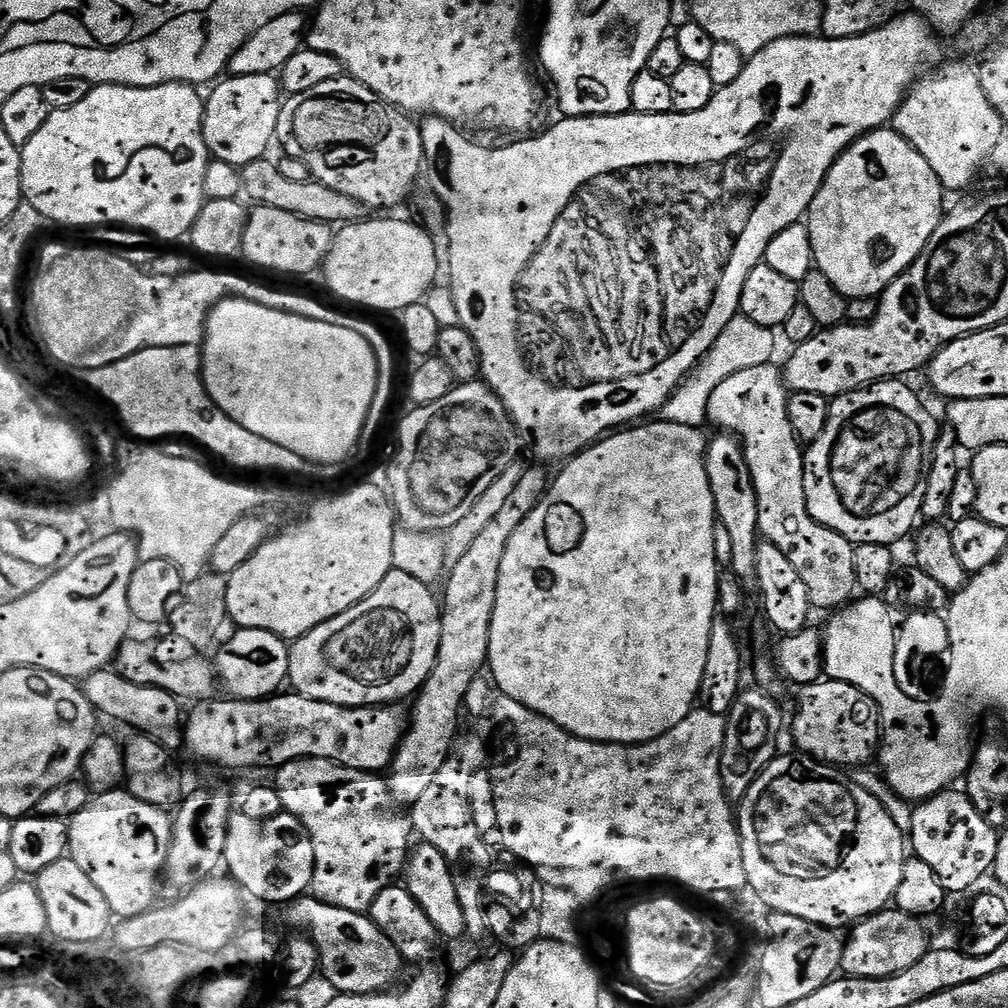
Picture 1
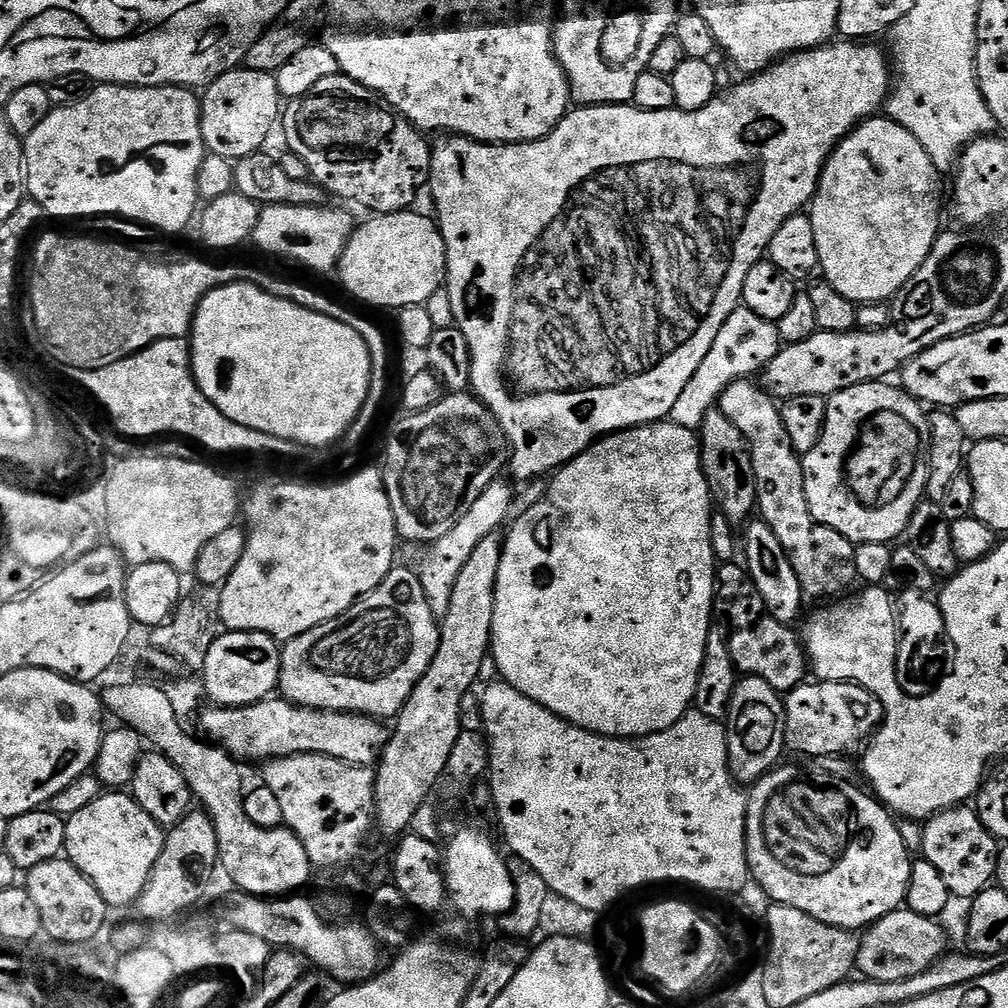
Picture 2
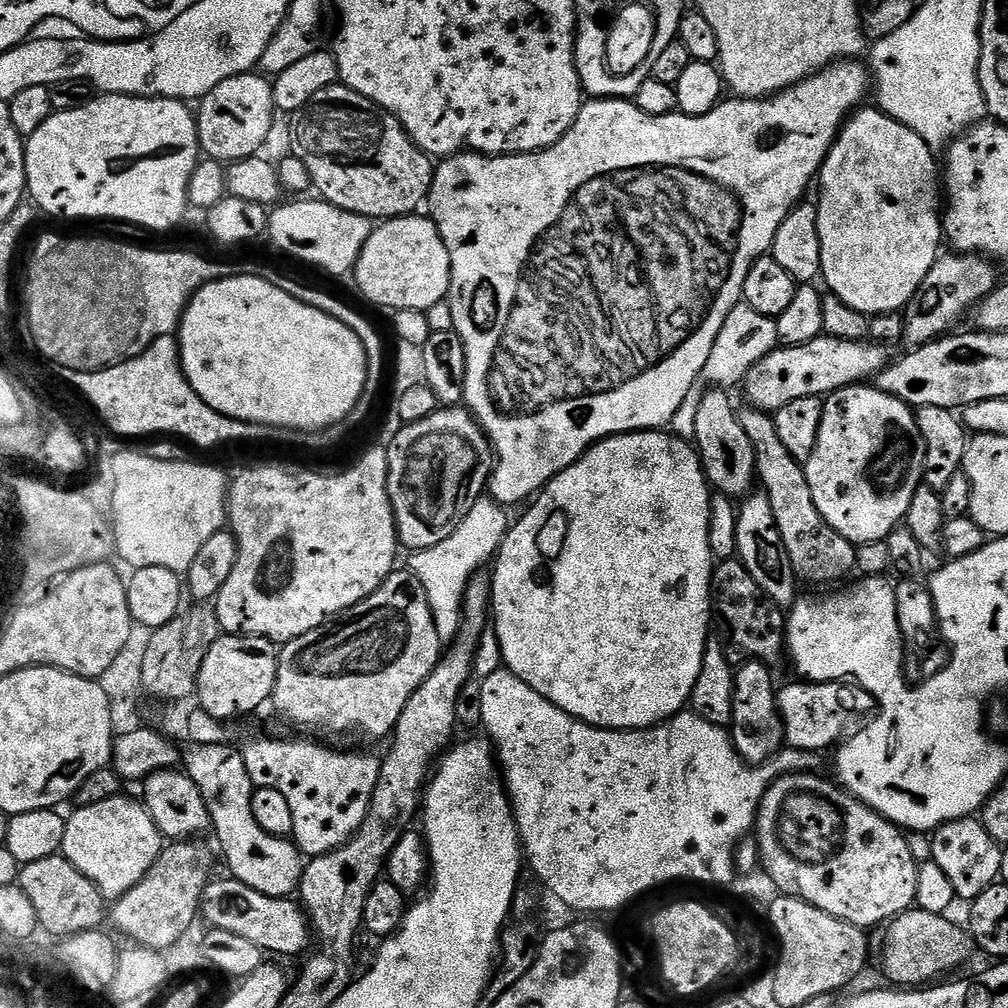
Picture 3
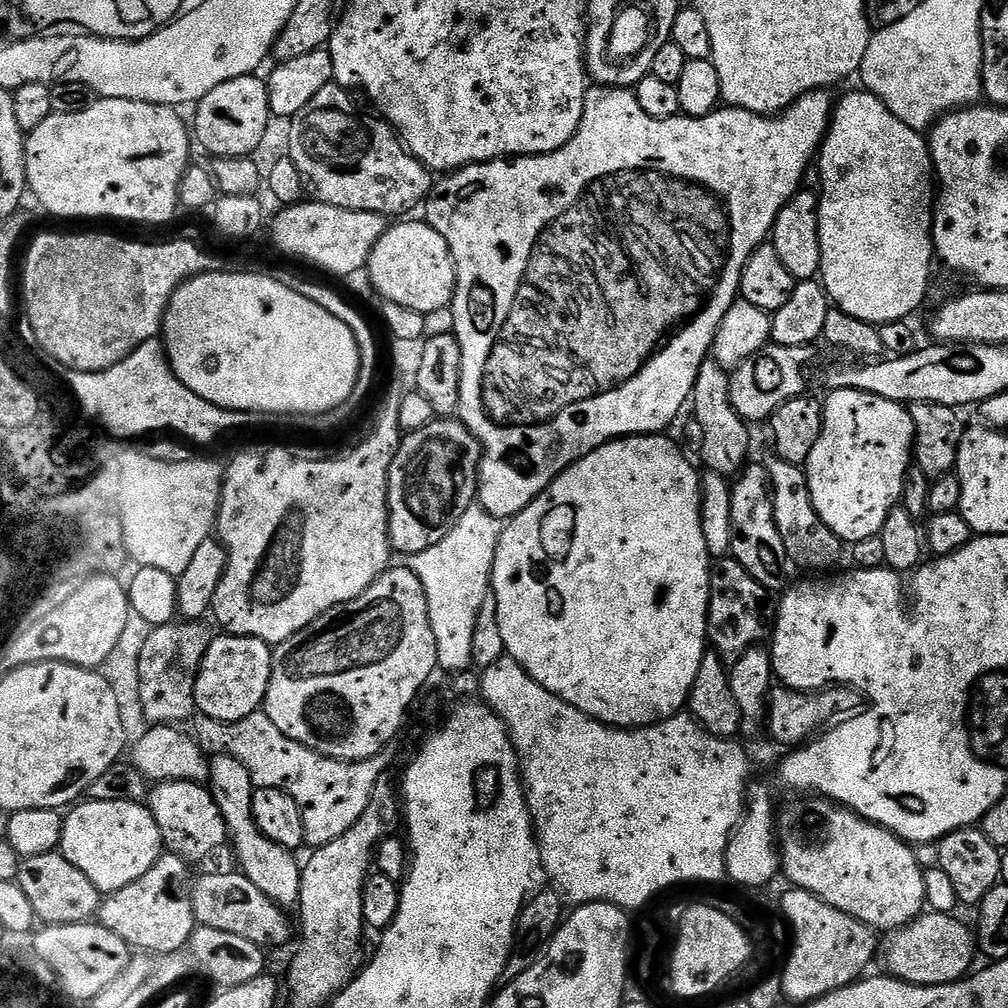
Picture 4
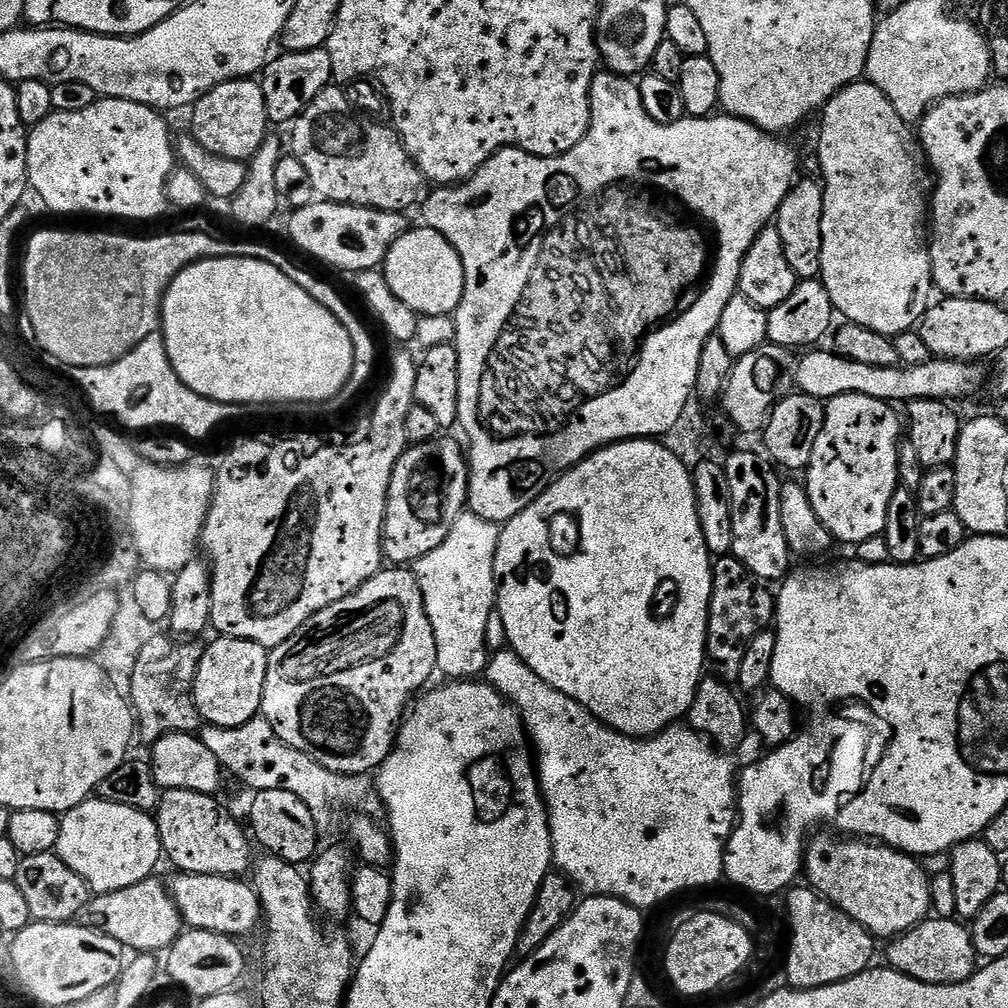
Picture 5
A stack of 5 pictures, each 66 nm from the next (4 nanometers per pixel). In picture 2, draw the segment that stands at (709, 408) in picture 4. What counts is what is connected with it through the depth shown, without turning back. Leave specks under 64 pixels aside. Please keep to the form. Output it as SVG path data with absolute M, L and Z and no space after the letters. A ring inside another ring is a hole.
M719 410L706 414L698 435L700 461L702 470L706 474L713 505L718 509L719 515L725 516L734 526L740 526L740 523L743 525L758 508L754 462L746 438L742 430L738 430L738 426L734 426L734 422L730 422L730 418L726 418L726 414L722 414Z

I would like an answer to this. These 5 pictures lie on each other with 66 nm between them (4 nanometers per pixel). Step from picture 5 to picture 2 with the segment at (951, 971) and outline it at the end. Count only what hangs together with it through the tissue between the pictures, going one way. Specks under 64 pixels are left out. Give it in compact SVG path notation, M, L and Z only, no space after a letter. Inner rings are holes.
M906 906L886 914L859 937L860 949L856 959L859 975L865 980L898 982L922 974L941 956L945 955L944 932L931 916L912 912Z

